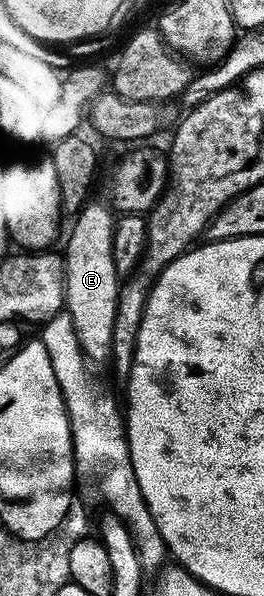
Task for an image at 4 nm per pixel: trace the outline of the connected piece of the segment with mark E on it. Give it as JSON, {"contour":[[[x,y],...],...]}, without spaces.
{"contour":[[[89,202],[80,209],[75,217],[76,225],[68,236],[68,249],[62,252],[66,311],[74,322],[80,348],[93,365],[107,365],[112,359],[114,318],[122,287],[121,277],[116,275],[112,253],[117,217],[113,209],[104,204]]]}

